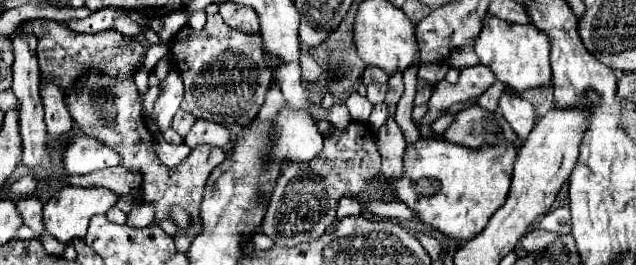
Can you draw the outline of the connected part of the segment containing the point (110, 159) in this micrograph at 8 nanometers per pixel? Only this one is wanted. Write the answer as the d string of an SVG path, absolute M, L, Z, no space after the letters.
M71 137L63 149L63 165L69 175L83 175L97 169L117 167L119 155L91 137Z

